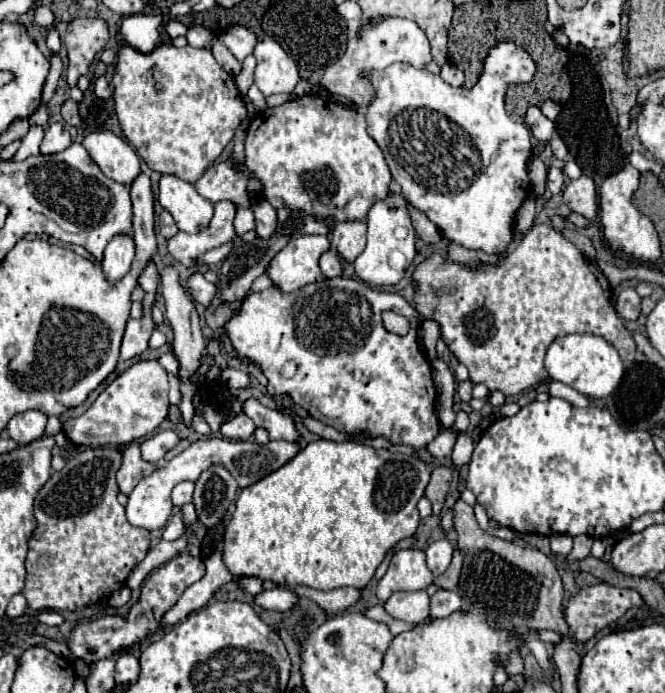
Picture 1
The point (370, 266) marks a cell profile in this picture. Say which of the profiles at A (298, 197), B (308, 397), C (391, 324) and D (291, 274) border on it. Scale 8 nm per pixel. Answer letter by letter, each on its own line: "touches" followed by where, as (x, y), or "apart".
A: touches (375, 204)
B: touches (368, 283)
C: apart
D: apart

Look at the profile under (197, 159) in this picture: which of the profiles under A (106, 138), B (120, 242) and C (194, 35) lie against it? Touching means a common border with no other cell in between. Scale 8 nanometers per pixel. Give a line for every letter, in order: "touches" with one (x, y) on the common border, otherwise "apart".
A: touches (130, 144)
B: apart
C: touches (198, 47)

